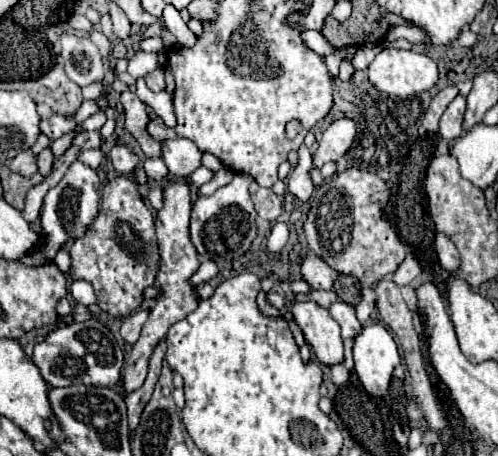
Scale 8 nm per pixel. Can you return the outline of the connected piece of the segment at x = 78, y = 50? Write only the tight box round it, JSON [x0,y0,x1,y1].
[61,32,103,86]

